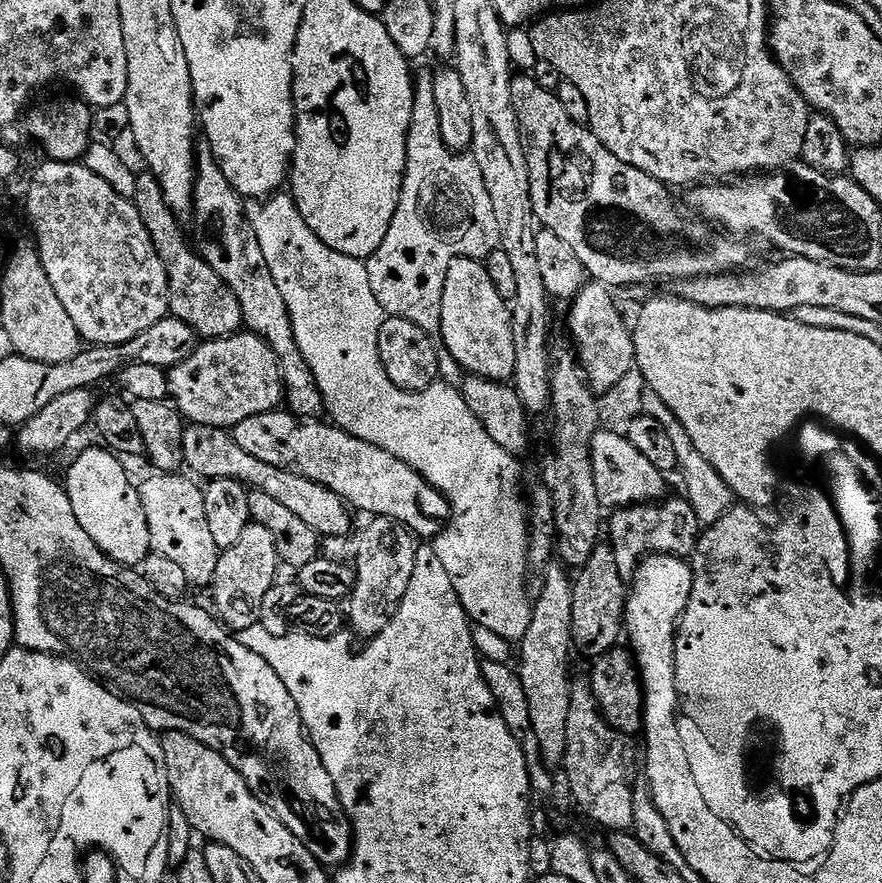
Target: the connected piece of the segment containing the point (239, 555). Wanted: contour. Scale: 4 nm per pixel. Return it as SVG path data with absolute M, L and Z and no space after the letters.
M248 523L242 530L242 538L234 546L223 549L218 558L218 570L210 585L212 600L216 603L214 612L233 633L243 634L255 624L261 623L264 612L264 599L272 592L272 583L276 580L276 571L282 568L278 546L274 534L266 526Z

